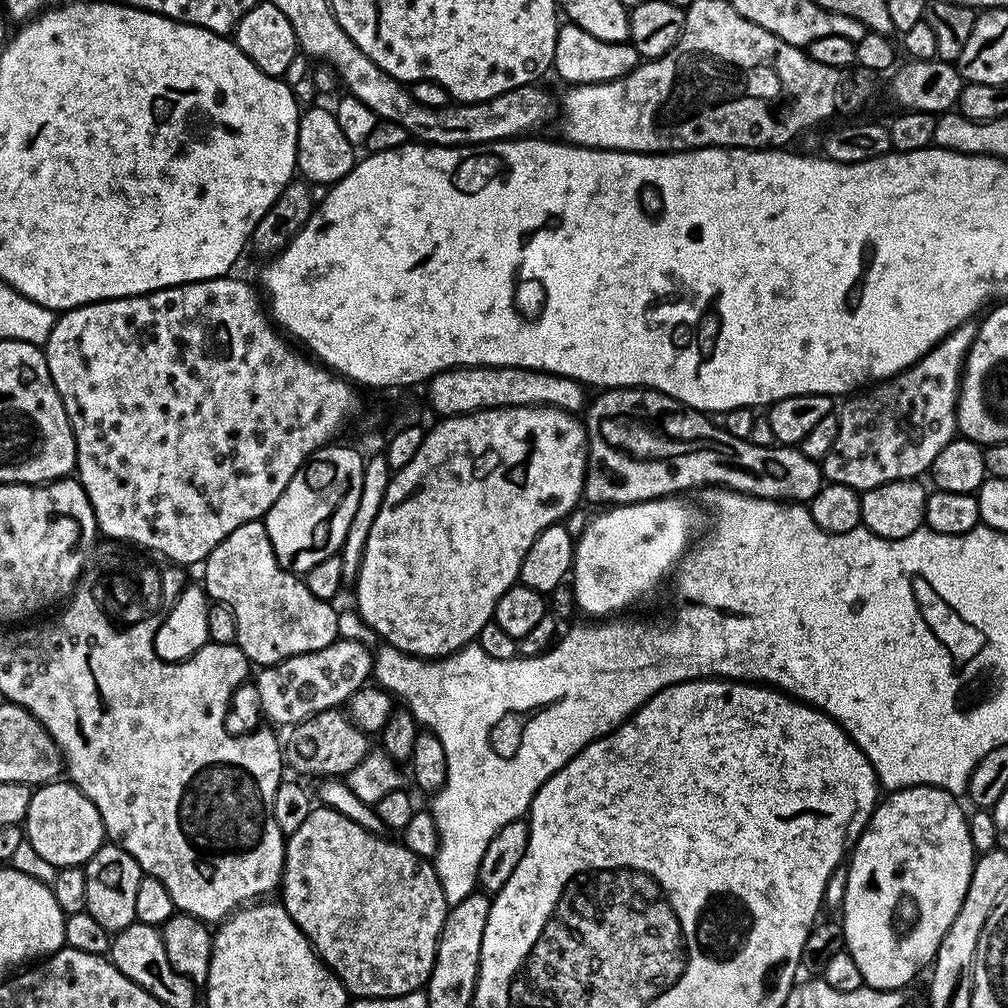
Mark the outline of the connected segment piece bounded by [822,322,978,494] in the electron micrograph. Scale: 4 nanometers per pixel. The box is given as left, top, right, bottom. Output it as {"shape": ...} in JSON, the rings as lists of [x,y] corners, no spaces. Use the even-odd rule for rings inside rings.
{"shape":[[[972,322],[959,324],[945,340],[939,340],[905,372],[869,387],[863,394],[853,395],[847,401],[849,404],[839,409],[838,438],[834,438],[830,454],[826,454],[822,461],[823,479],[830,484],[850,486],[855,492],[863,494],[886,482],[923,477],[923,472],[925,475],[931,469],[934,458],[938,458],[938,454],[942,454],[944,447],[957,435],[956,400],[960,397],[960,378],[964,375],[964,359],[968,357],[977,329]]]}

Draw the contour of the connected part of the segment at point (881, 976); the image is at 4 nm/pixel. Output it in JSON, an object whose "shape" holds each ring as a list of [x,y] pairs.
{"shape":[[[918,784],[915,788],[897,788],[889,791],[877,803],[874,814],[870,822],[865,826],[863,834],[856,839],[856,847],[851,849],[850,859],[847,861],[849,868],[849,881],[846,882],[846,894],[842,905],[842,923],[844,926],[844,946],[854,958],[858,966],[858,971],[862,973],[865,985],[870,988],[880,988],[890,990],[898,988],[907,989],[907,984],[919,974],[927,969],[932,961],[936,959],[936,951],[946,938],[946,930],[950,930],[950,922],[958,914],[958,909],[962,906],[962,898],[966,898],[966,886],[970,886],[970,874],[976,861],[977,853],[970,842],[970,830],[968,829],[968,816],[960,809],[960,804],[955,795],[941,788],[932,788],[928,784]]]}

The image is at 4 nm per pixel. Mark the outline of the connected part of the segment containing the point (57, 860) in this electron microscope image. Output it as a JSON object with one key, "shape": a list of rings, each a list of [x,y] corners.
{"shape":[[[67,779],[39,785],[33,791],[26,817],[26,841],[59,870],[78,868],[106,843],[104,823],[90,798]]]}

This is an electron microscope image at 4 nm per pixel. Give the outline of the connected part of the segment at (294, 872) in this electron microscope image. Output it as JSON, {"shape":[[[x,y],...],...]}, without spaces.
{"shape":[[[316,806],[310,814],[306,814],[306,822],[298,826],[298,830],[287,833],[284,846],[284,872],[280,875],[279,895],[282,897],[284,908],[294,918],[294,922],[302,930],[302,934],[312,944],[316,955],[324,961],[325,966],[331,970],[344,984],[349,997],[365,996],[366,998],[386,998],[387,996],[401,996],[411,992],[419,992],[428,983],[428,975],[436,961],[436,947],[444,929],[444,920],[448,917],[450,905],[442,894],[442,882],[438,882],[433,861],[424,859],[412,853],[405,844],[395,840],[383,840],[372,832],[367,832],[365,825],[358,825],[345,814],[332,808]]]}

